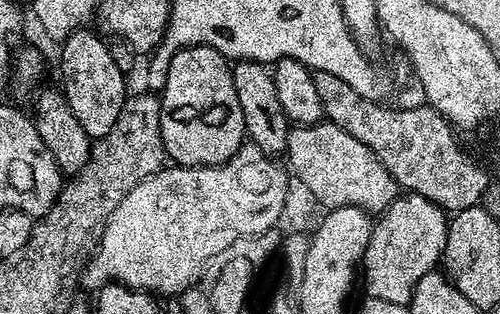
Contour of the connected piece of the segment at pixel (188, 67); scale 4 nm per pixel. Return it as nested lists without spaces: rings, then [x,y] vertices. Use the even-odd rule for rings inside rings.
[[[185,46],[171,60],[164,71],[165,87],[159,90],[161,99],[161,139],[165,153],[179,166],[221,166],[246,141],[243,108],[239,108],[239,96],[235,96],[233,67],[210,46]]]

